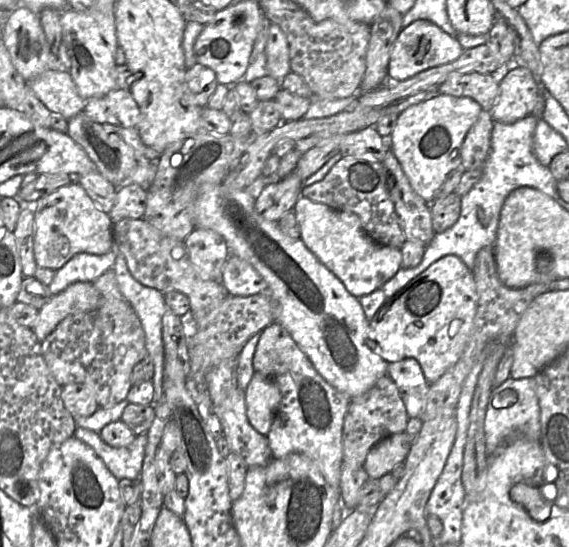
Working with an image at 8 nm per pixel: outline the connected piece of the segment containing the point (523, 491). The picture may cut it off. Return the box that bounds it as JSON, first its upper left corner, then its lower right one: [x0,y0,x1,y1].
[509,481,553,522]

